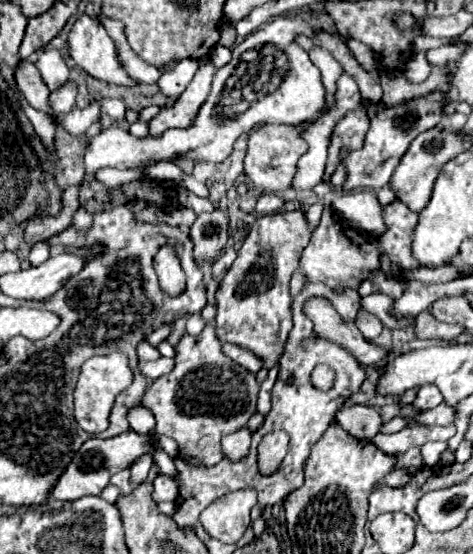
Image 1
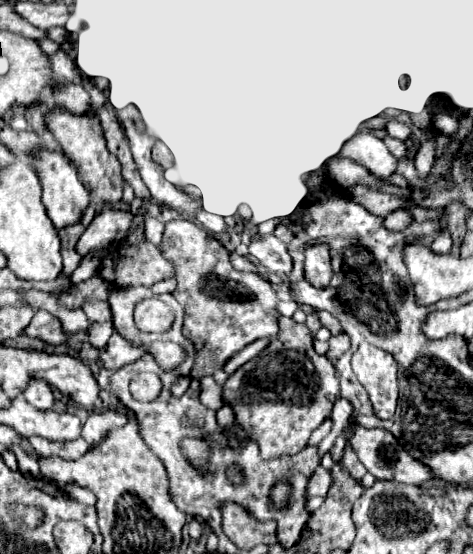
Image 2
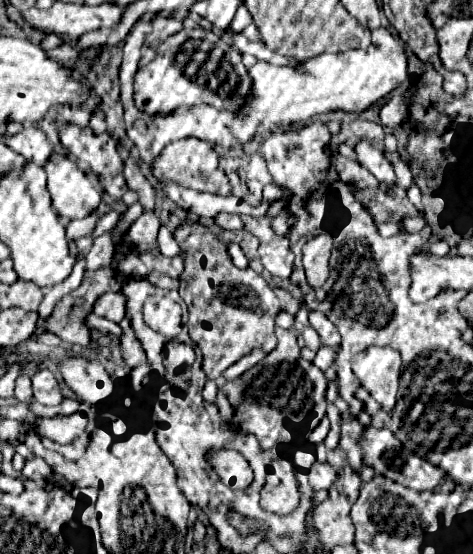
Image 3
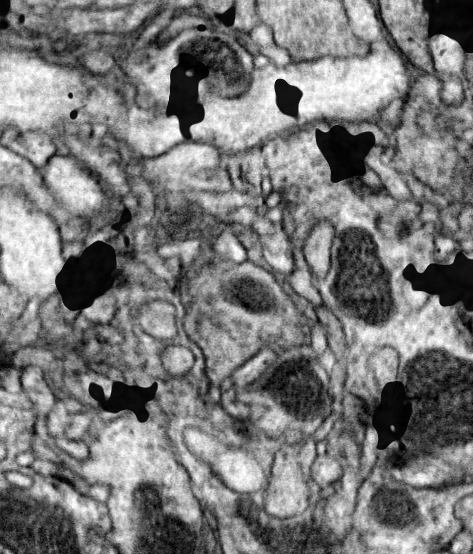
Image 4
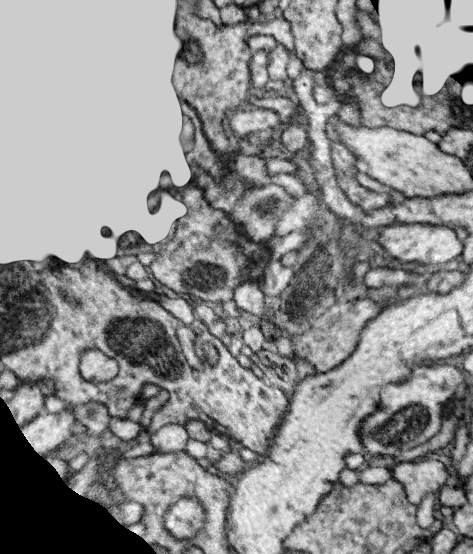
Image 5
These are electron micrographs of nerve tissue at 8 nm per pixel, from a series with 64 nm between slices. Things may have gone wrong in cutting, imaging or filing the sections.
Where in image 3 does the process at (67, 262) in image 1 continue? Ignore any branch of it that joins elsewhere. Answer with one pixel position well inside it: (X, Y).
(430, 276)

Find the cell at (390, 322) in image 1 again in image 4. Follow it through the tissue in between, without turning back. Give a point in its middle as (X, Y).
(100, 310)

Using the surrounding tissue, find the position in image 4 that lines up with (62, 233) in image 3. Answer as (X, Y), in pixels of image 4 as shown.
(55, 232)

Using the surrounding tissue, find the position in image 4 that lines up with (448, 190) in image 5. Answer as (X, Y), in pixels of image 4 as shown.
(26, 212)

